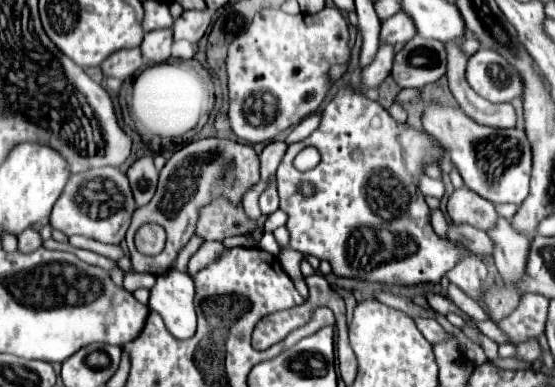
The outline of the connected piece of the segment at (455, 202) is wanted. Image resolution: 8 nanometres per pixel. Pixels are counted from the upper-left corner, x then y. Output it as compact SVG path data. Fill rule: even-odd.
M467 186L455 190L449 196L447 214L453 224L471 224L483 232L489 232L489 226L493 226L493 222L499 218L495 206L479 194L471 192Z

